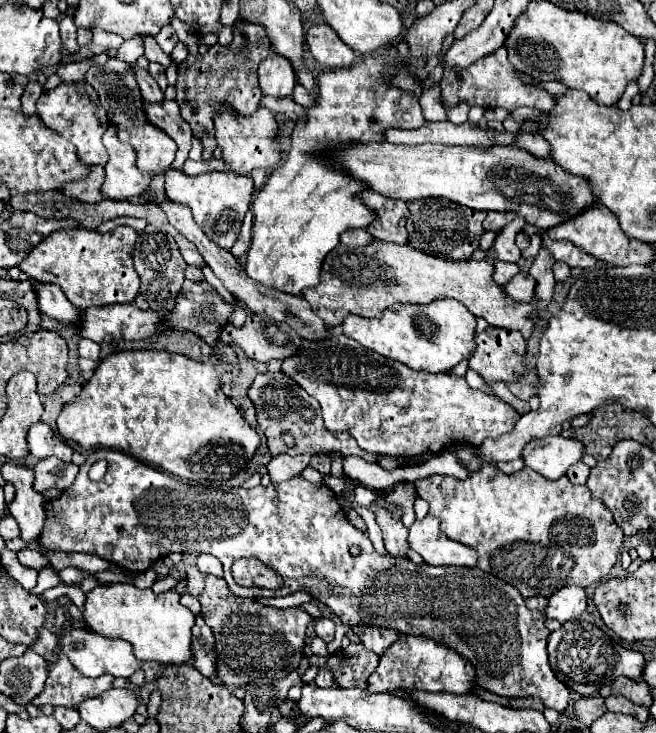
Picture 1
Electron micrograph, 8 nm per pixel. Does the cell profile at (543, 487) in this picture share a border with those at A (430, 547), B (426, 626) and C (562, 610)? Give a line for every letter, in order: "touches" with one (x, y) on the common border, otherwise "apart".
A: touches (454, 539)
B: touches (501, 579)
C: touches (565, 587)

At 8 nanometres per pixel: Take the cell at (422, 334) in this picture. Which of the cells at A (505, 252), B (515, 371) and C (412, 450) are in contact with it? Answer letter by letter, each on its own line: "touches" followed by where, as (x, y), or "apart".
A: apart
B: touches (474, 348)
C: touches (392, 359)

